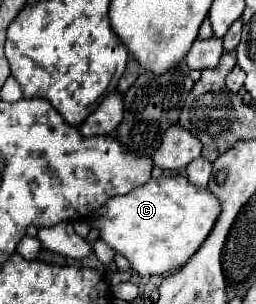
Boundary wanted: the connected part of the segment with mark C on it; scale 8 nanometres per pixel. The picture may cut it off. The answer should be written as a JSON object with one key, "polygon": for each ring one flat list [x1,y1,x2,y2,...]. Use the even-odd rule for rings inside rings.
{"polygon":[[160,176,150,178,144,186,138,186,124,196,110,198,110,202,100,208,100,216,90,220,90,226,100,228,100,240,104,240,112,250,126,256,134,272,138,272,140,276,152,276,180,270,198,252,202,240,206,240,210,230,214,228,218,214,220,202,218,198,214,198,214,194,210,194,208,188,194,186,186,176]]}

